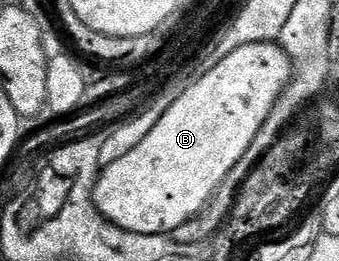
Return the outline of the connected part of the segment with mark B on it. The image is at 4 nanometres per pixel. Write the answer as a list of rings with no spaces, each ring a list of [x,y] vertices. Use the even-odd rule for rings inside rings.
[[[277,41],[243,45],[223,57],[211,73],[195,80],[183,97],[159,117],[155,129],[151,129],[131,153],[119,157],[119,161],[108,164],[98,174],[97,186],[91,192],[102,218],[114,227],[137,234],[168,236],[182,230],[213,198],[221,182],[239,163],[239,157],[251,149],[255,133],[259,133],[263,121],[267,121],[275,101],[292,77],[293,62]]]

